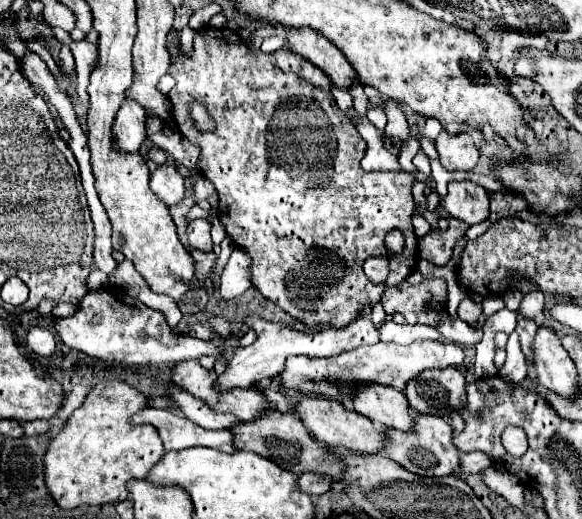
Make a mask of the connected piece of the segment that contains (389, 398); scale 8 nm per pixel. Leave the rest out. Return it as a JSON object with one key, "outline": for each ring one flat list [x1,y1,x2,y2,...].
{"outline":[[367,386,367,390,359,390,359,394,355,394,353,404,355,412,373,422,401,432,415,430,415,414,409,408,407,396,399,390,387,390,387,386]]}

